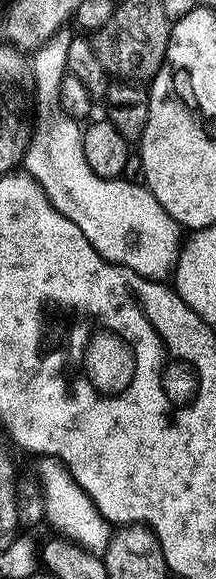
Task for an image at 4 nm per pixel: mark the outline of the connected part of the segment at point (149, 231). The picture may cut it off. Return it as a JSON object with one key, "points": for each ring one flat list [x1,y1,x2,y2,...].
{"points":[[75,119,55,121,40,137,30,138,21,165,45,191,49,203,77,227,85,239,106,261,117,263,150,281,166,282,175,272,179,251,185,240,184,230,157,203,146,184,102,177,85,163,83,129]]}

